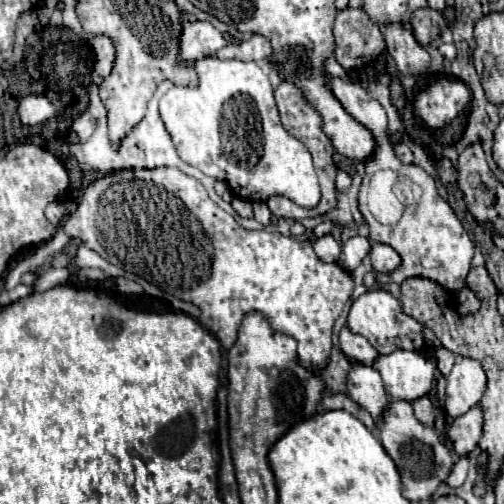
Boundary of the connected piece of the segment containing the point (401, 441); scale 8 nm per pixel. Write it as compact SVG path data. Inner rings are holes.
M390 401L386 413L382 415L382 431L380 441L388 455L394 459L404 485L404 497L410 501L426 501L438 489L440 483L446 481L454 467L454 459L444 441L440 441L438 433L432 427L422 425L408 401Z

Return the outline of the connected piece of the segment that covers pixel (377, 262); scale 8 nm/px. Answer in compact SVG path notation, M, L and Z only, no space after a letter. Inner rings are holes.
M374 243L370 247L370 261L372 261L372 267L378 271L378 273L388 273L388 271L394 271L394 267L398 267L398 253L390 247L390 245L384 245L384 243Z

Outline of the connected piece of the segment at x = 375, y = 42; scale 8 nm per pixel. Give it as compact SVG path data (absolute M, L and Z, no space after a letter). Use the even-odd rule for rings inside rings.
M362 9L338 11L334 23L336 61L344 69L362 67L384 51L384 37Z

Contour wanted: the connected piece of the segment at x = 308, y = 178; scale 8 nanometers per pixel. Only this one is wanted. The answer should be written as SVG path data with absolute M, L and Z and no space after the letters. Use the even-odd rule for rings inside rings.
M204 57L194 61L194 69L200 81L198 87L194 89L172 87L160 99L160 117L164 121L166 131L172 137L172 143L176 145L180 159L198 167L208 177L226 181L236 197L248 201L266 201L272 195L282 195L306 209L318 205L320 189L318 189L318 177L314 173L312 157L308 149L302 145L302 141L290 137L284 131L276 109L268 71L256 61L216 59L216 57Z

